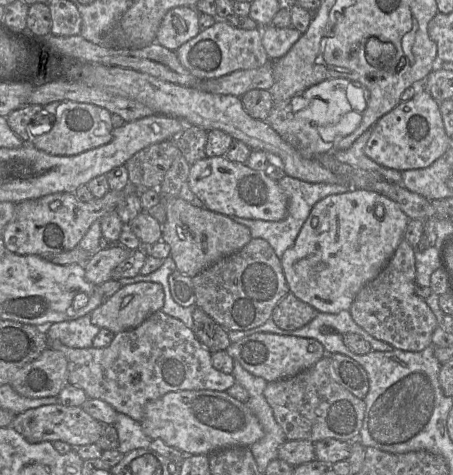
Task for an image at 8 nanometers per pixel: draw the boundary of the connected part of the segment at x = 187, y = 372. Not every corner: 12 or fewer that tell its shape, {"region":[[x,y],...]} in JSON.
{"region":[[162,310],[104,348],[49,347],[70,384],[138,422],[168,392],[227,391]]}

